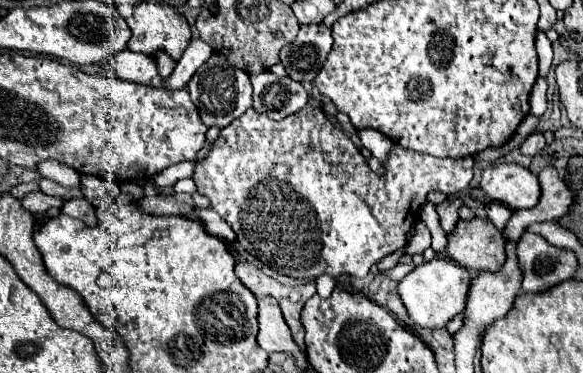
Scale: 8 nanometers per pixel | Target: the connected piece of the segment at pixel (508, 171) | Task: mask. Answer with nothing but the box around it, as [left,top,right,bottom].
[481,163,541,211]

